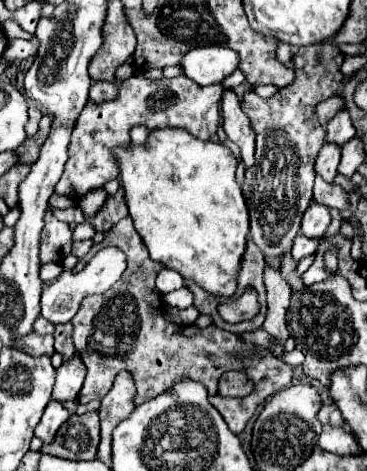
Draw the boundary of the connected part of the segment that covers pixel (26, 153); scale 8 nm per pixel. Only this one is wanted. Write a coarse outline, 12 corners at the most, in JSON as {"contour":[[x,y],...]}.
{"contour":[[42,116],[40,130],[18,148],[18,164],[32,164],[44,144],[52,118]]}

